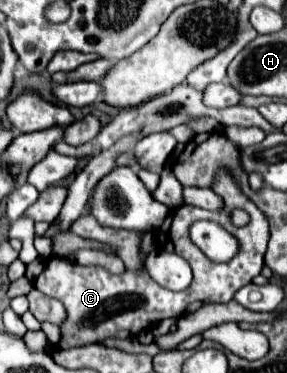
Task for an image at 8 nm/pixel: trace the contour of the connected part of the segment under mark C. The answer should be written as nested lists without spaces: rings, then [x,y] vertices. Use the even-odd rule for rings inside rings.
[[[220,167],[216,171],[216,179],[211,189],[222,197],[224,201],[222,211],[204,211],[198,207],[182,205],[173,215],[173,220],[166,219],[156,233],[160,249],[174,251],[190,263],[194,271],[194,285],[190,285],[190,289],[186,291],[174,293],[164,289],[162,285],[156,285],[156,281],[148,277],[148,271],[144,267],[140,269],[140,273],[124,271],[122,275],[114,275],[98,265],[82,267],[66,257],[50,257],[46,261],[44,271],[34,279],[34,287],[52,299],[62,299],[66,307],[68,319],[62,325],[62,341],[58,343],[58,347],[70,349],[76,345],[98,343],[104,341],[106,337],[118,337],[118,339],[136,337],[140,331],[150,329],[164,317],[184,317],[194,313],[206,303],[230,301],[238,289],[242,289],[244,285],[248,285],[248,281],[259,275],[264,266],[264,251],[270,237],[268,221],[264,213],[242,193],[233,179],[232,173],[226,167]],[[234,209],[246,211],[250,215],[250,223],[244,227],[236,227],[230,219],[231,210]],[[196,219],[214,219],[238,239],[240,251],[232,261],[228,263],[210,261],[208,267],[208,257],[196,245],[192,245],[188,237],[188,227]]]

